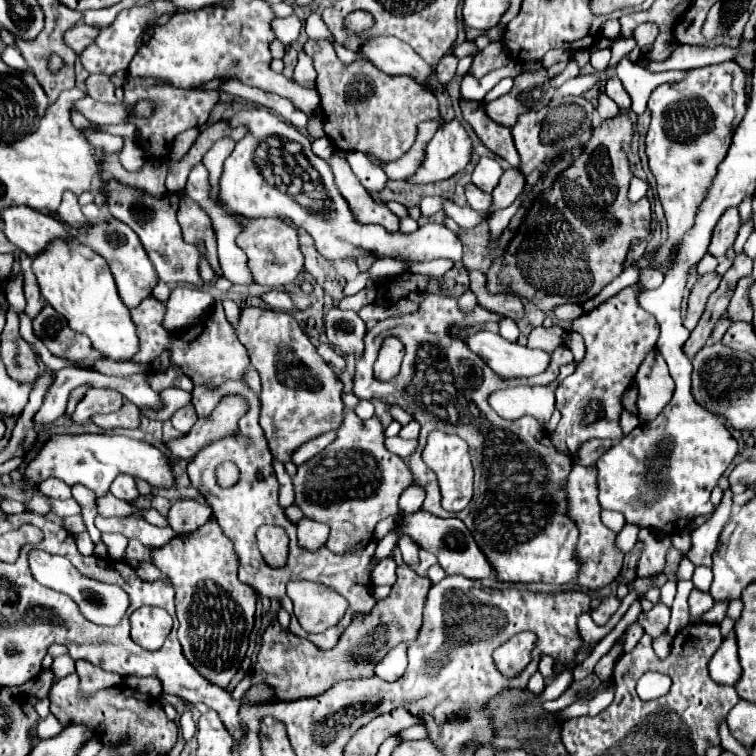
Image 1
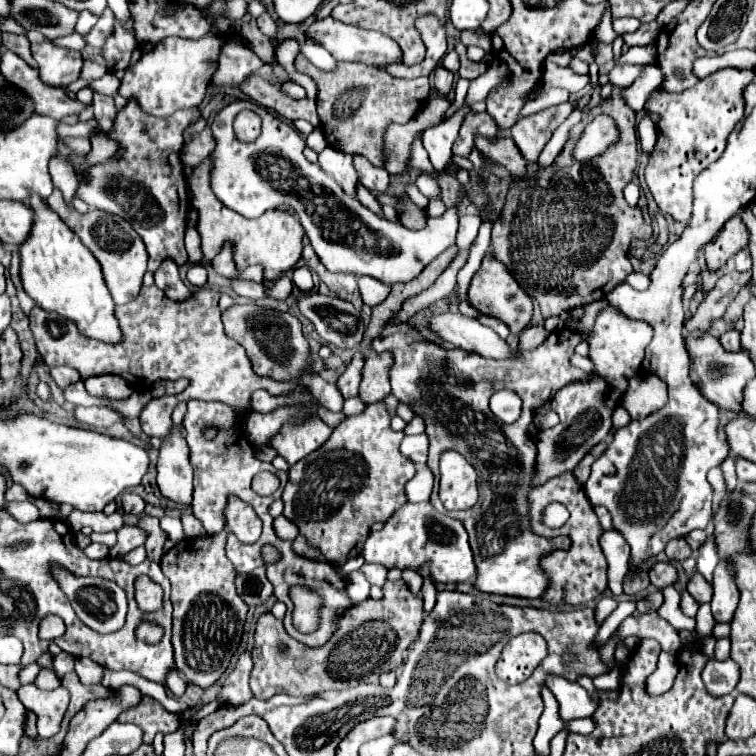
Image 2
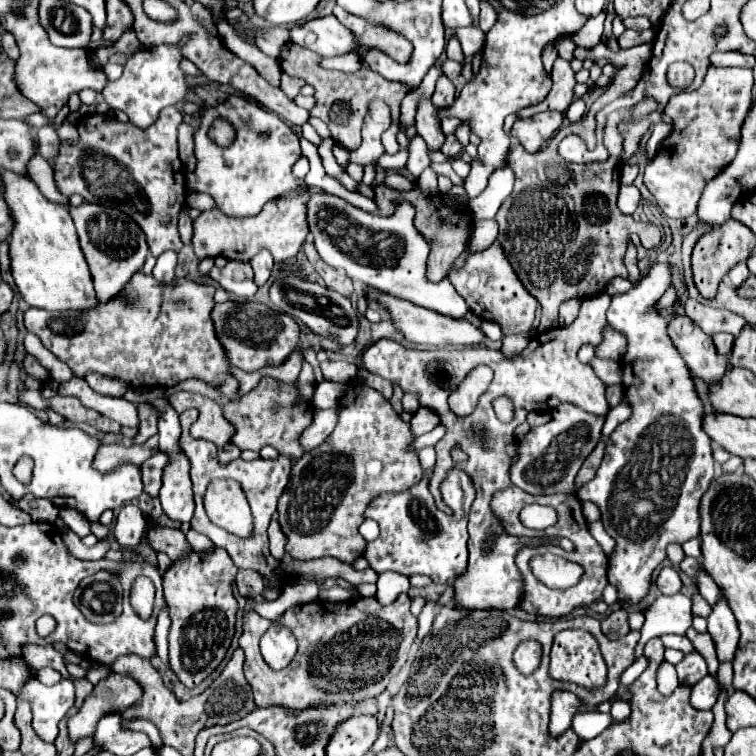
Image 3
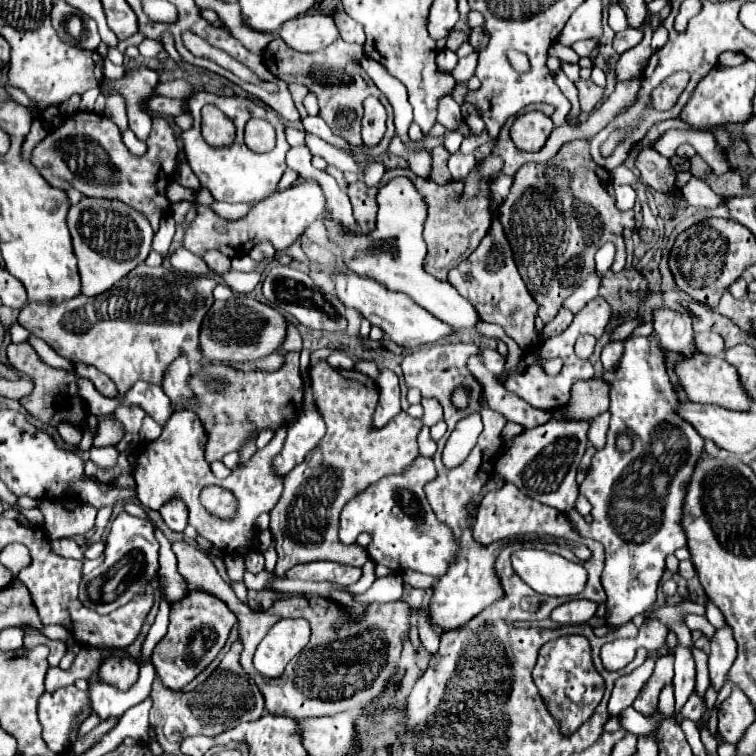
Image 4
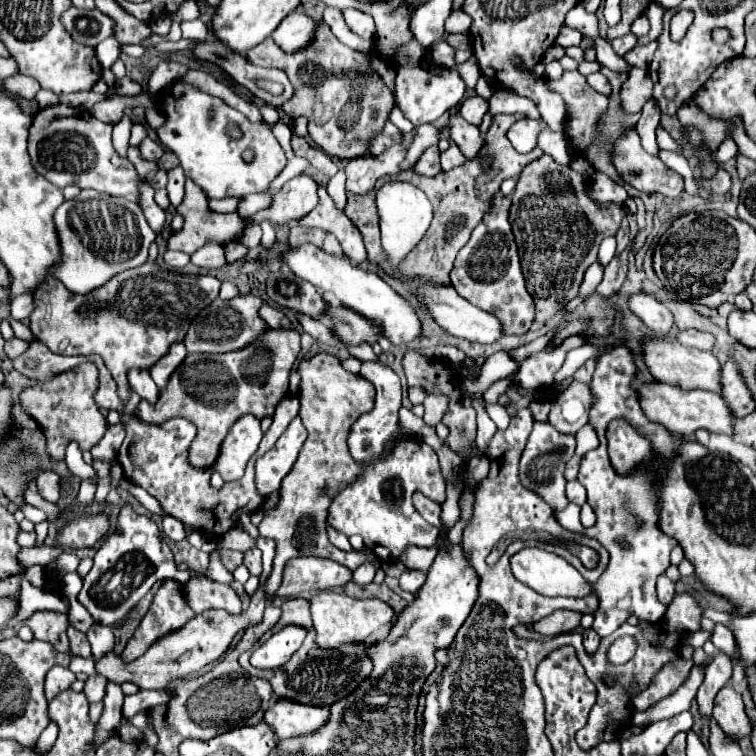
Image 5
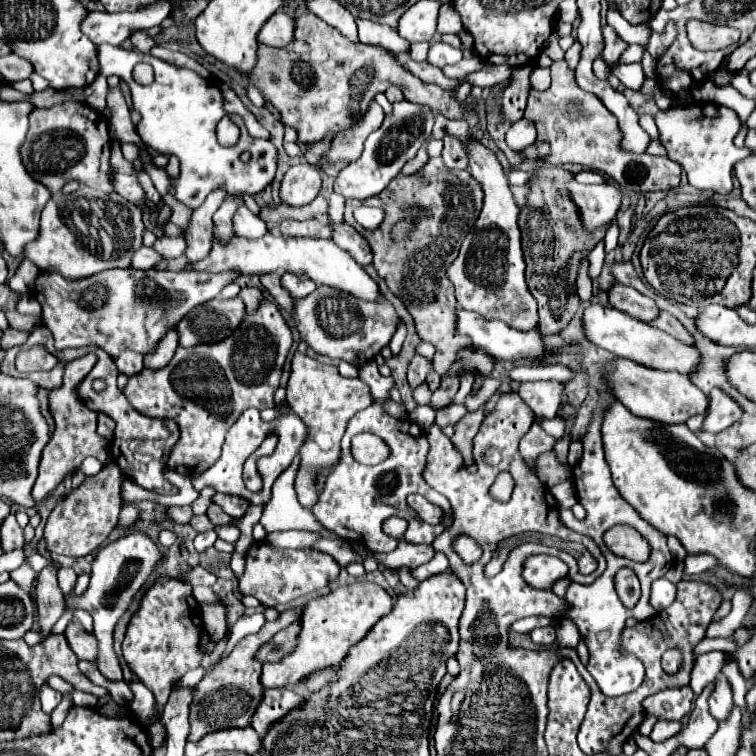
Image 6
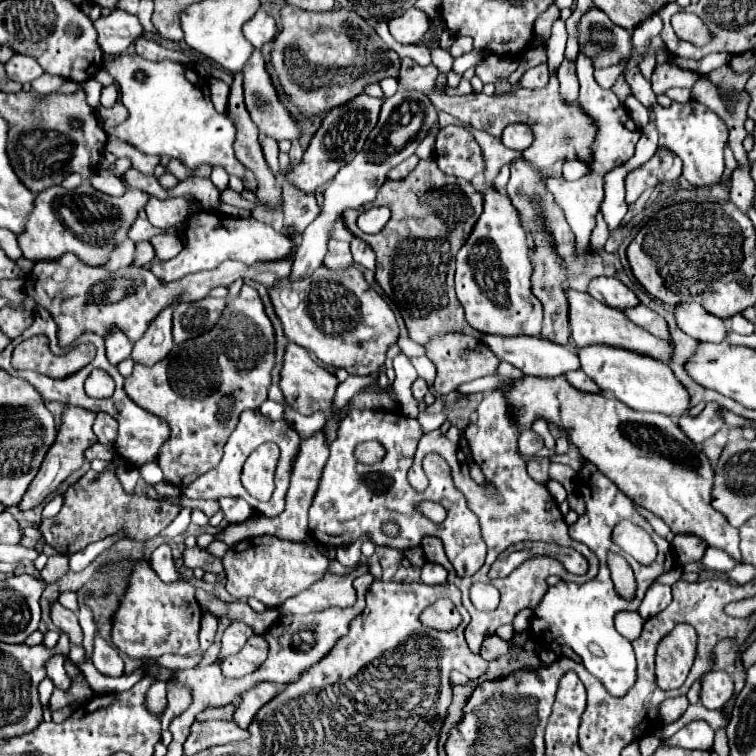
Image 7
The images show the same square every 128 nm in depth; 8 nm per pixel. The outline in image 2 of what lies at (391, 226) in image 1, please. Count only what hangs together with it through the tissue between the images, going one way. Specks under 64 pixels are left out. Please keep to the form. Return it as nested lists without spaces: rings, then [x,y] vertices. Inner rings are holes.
[[[326,146],[318,156],[318,164],[340,184],[340,188],[348,196],[352,194],[352,198],[356,198],[358,176],[352,166],[352,156],[348,156],[346,152],[336,152],[336,148]]]

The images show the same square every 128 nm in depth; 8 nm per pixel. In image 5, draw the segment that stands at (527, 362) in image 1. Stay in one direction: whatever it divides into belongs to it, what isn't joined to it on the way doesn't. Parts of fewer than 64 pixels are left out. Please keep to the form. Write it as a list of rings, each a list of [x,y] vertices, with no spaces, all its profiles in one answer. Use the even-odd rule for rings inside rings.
[[[306,244],[296,250],[284,252],[282,262],[288,264],[298,278],[314,284],[322,292],[336,296],[344,306],[354,308],[354,312],[358,312],[366,320],[378,324],[382,328],[384,336],[392,344],[406,344],[406,342],[412,342],[420,336],[422,322],[420,322],[412,302],[406,300],[404,296],[400,296],[394,288],[390,288],[378,274],[366,272],[366,270],[354,266],[348,258],[332,256],[314,244]]]

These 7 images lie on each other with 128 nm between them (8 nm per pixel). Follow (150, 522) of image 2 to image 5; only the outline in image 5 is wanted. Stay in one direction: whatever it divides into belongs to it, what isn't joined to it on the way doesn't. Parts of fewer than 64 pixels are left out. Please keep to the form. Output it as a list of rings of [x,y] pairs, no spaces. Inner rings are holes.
[[[192,576],[192,580],[184,584],[184,596],[188,598],[188,606],[194,612],[211,609],[224,609],[231,615],[242,612],[242,602],[238,594],[230,586],[218,584],[206,576]],[[306,598],[286,600],[286,602],[282,602],[280,610],[282,610],[282,616],[280,616],[280,620],[276,622],[274,630],[278,630],[278,628],[284,626],[284,624],[300,624],[300,626],[304,626],[304,628],[310,628],[310,626],[312,626],[312,614],[310,614],[308,600],[306,600]],[[314,630],[308,632],[302,648],[292,656],[288,664],[278,670],[254,670],[250,664],[250,654],[240,656],[240,666],[252,674],[266,678],[272,686],[272,704],[280,698],[296,700],[300,704],[310,706],[332,706],[340,698],[354,692],[360,682],[364,682],[372,672],[372,660],[368,660],[366,650],[368,644],[344,644],[344,648],[316,648],[316,634]]]

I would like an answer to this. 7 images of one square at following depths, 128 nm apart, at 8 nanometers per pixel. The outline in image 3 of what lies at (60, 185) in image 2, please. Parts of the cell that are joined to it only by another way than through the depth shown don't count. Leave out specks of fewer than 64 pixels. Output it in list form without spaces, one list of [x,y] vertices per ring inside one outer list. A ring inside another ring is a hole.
[[[50,126],[38,130],[38,144],[40,144],[40,154],[48,162],[56,160],[56,152],[60,152],[60,138]]]

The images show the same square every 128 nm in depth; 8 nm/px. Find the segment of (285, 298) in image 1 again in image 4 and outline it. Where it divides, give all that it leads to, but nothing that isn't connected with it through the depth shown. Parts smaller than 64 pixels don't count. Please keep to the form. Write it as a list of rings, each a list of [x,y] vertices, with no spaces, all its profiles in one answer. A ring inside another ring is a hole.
[[[180,248],[178,252],[174,252],[170,256],[170,262],[176,270],[180,272],[192,272],[192,274],[216,274],[212,268],[208,268],[208,264],[198,258],[198,256],[192,256],[192,252],[188,252],[186,248]],[[228,270],[228,272],[222,272],[220,278],[224,280],[224,284],[228,288],[232,288],[232,292],[236,294],[250,294],[258,282],[260,282],[260,274],[258,272],[238,272],[238,270]]]

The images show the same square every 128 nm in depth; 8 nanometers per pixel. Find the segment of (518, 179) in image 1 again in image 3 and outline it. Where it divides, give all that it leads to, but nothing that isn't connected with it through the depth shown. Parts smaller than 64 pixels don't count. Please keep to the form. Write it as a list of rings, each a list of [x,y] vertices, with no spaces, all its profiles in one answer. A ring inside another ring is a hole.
[[[416,136],[416,138],[412,140],[412,144],[410,144],[408,152],[410,152],[410,158],[408,158],[406,168],[410,170],[410,174],[412,174],[414,178],[418,178],[418,176],[422,174],[422,170],[430,166],[428,146],[426,146],[426,142],[424,142],[420,136]]]

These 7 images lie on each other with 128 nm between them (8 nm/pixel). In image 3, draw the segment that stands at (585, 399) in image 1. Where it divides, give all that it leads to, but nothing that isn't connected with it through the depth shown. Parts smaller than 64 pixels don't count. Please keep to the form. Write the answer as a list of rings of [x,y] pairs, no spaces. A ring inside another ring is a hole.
[[[610,324],[604,326],[604,340],[596,346],[596,356],[620,362],[624,358],[626,348],[628,348],[628,342],[624,340],[624,334],[616,332]],[[560,404],[548,424],[532,428],[524,438],[520,438],[518,460],[514,460],[510,468],[512,484],[534,496],[554,492],[576,492],[574,476],[586,456],[600,442],[604,420],[604,416],[592,416],[590,412],[584,412],[574,404]]]

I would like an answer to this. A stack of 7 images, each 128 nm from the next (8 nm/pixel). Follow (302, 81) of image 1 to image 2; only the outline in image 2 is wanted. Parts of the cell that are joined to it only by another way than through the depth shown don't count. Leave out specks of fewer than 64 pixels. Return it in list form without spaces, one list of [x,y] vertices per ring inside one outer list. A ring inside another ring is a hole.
[[[306,42],[306,44],[300,48],[300,52],[317,68],[324,71],[334,70],[338,64],[328,50],[324,50],[324,48],[316,46],[316,44],[310,44],[310,42]]]

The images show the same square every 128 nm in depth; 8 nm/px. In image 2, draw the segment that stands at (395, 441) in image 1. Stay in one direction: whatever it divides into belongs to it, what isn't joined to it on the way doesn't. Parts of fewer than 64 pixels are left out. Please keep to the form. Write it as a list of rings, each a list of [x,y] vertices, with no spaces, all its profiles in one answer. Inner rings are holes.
[[[426,434],[404,436],[404,440],[400,444],[400,452],[406,458],[412,458],[416,466],[424,466],[426,464],[426,456],[428,456],[428,438],[426,438]]]

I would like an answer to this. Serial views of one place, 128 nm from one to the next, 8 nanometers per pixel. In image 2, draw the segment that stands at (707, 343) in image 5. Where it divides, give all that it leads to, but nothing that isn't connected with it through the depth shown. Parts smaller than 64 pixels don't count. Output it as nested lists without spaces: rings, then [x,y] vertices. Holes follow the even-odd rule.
[[[732,328],[732,330],[724,332],[722,338],[720,338],[720,342],[722,342],[722,346],[724,346],[726,350],[732,350],[732,352],[742,350],[742,348],[740,348],[740,330],[738,330],[738,328]]]

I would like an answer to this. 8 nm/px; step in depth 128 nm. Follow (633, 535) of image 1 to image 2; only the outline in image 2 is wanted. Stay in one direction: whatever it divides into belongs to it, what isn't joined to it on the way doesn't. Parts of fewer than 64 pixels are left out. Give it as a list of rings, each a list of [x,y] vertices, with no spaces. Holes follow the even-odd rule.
[[[608,530],[602,534],[602,550],[608,560],[608,590],[618,596],[623,593],[624,574],[628,572],[630,546],[618,530]]]

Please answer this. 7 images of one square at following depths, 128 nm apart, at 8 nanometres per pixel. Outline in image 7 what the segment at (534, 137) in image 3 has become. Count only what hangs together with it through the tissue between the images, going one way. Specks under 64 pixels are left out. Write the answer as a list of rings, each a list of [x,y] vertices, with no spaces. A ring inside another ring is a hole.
[[[510,124],[504,128],[504,134],[502,134],[502,144],[518,152],[526,150],[532,144],[532,140],[534,140],[532,130],[526,124]]]

